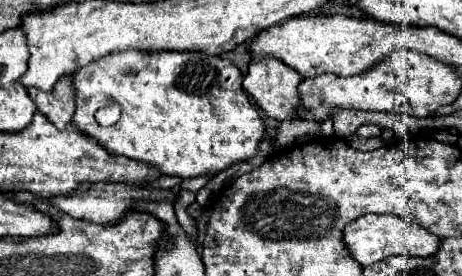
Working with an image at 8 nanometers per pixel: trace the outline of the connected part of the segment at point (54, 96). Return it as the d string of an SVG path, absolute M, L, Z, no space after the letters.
M63 76L63 80L59 80L51 92L29 88L29 96L37 104L37 110L45 114L57 128L65 128L71 122L75 112L75 96L69 78Z

